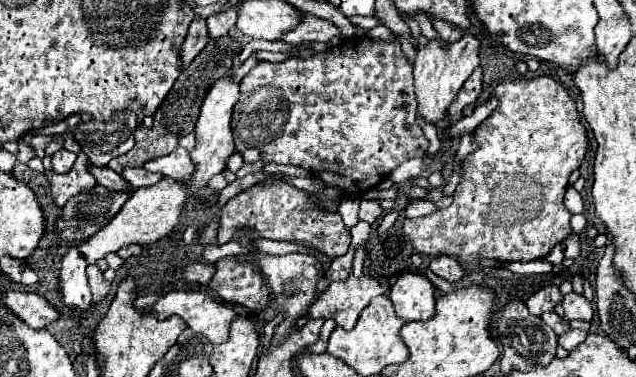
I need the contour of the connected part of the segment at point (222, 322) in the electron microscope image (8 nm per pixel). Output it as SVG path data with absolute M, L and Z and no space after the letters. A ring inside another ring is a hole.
M168 291L156 301L152 311L160 321L178 315L188 329L204 335L214 345L228 339L228 329L236 315L230 305L218 303L198 291Z

